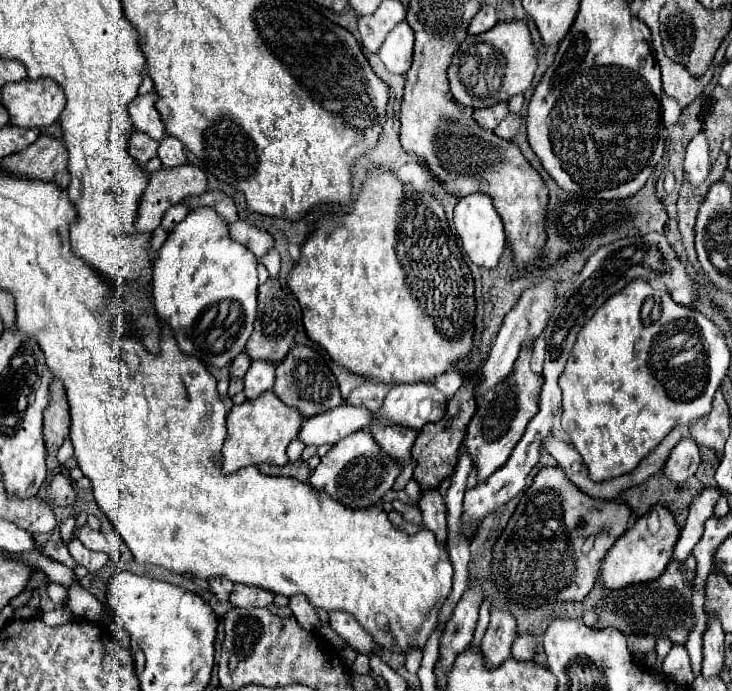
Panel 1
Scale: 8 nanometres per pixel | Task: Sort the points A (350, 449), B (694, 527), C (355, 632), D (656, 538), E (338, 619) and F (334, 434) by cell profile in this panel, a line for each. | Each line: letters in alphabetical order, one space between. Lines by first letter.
A
B
C E
D
F

